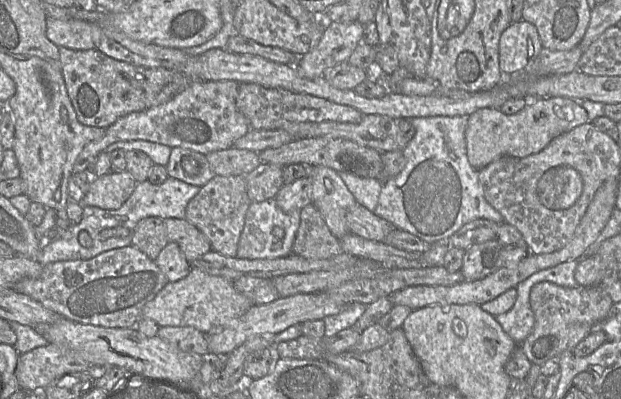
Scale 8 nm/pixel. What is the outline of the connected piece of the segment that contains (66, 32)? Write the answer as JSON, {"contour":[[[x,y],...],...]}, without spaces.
{"contour":[[[47,18],[46,36],[58,47],[75,50],[90,50],[95,48],[91,34],[92,23],[81,19]]]}

